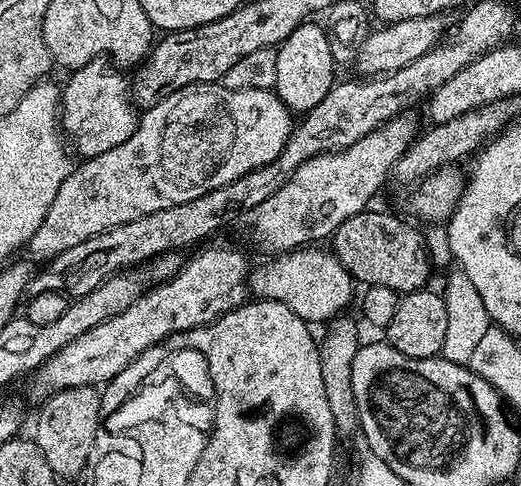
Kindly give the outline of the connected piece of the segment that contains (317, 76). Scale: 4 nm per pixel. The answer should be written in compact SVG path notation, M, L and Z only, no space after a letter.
M307 21L292 29L283 43L279 43L276 57L276 85L274 94L284 101L286 108L292 113L311 111L334 88L336 64L332 57L332 45L326 36L325 26Z

